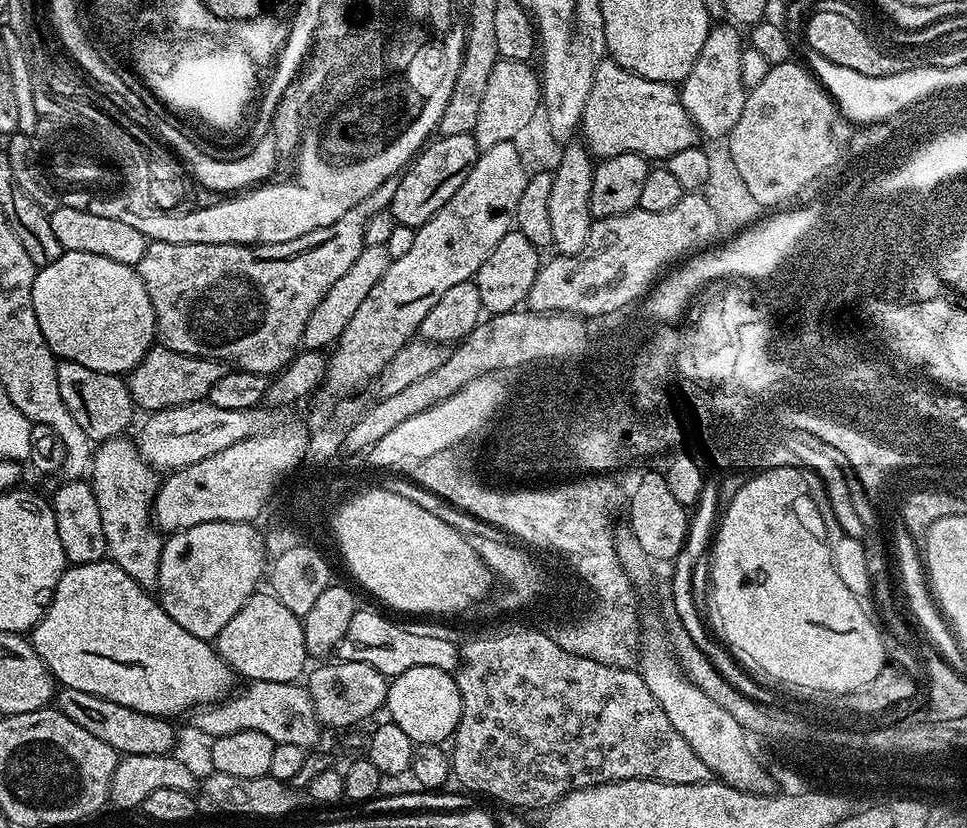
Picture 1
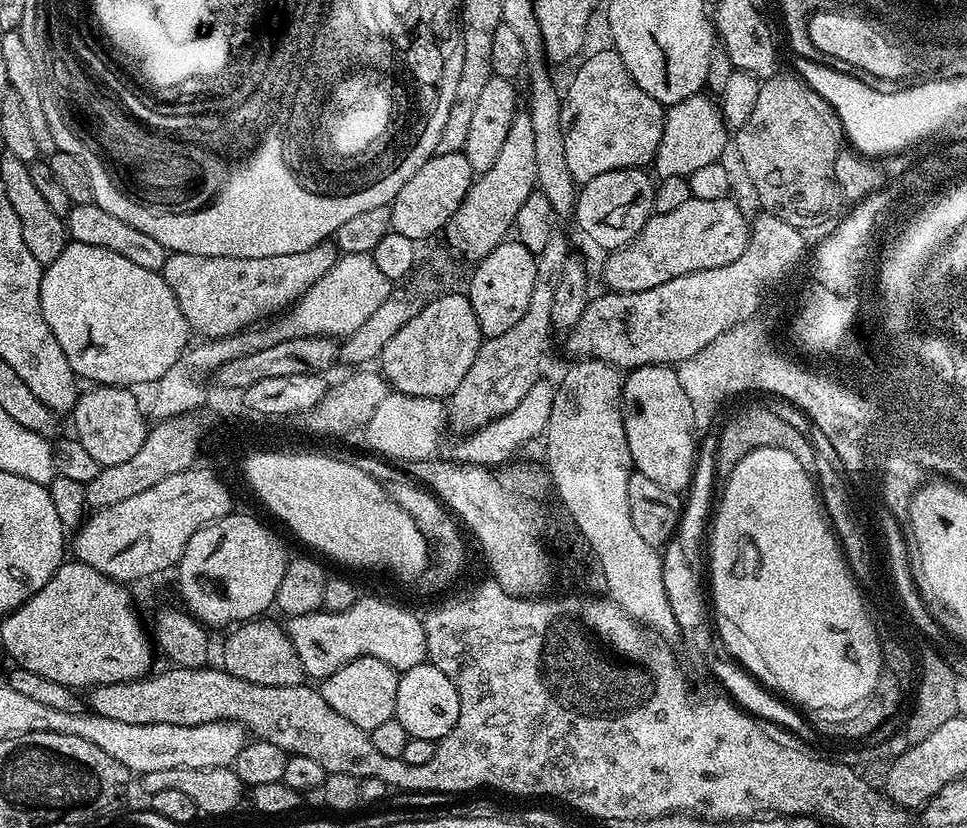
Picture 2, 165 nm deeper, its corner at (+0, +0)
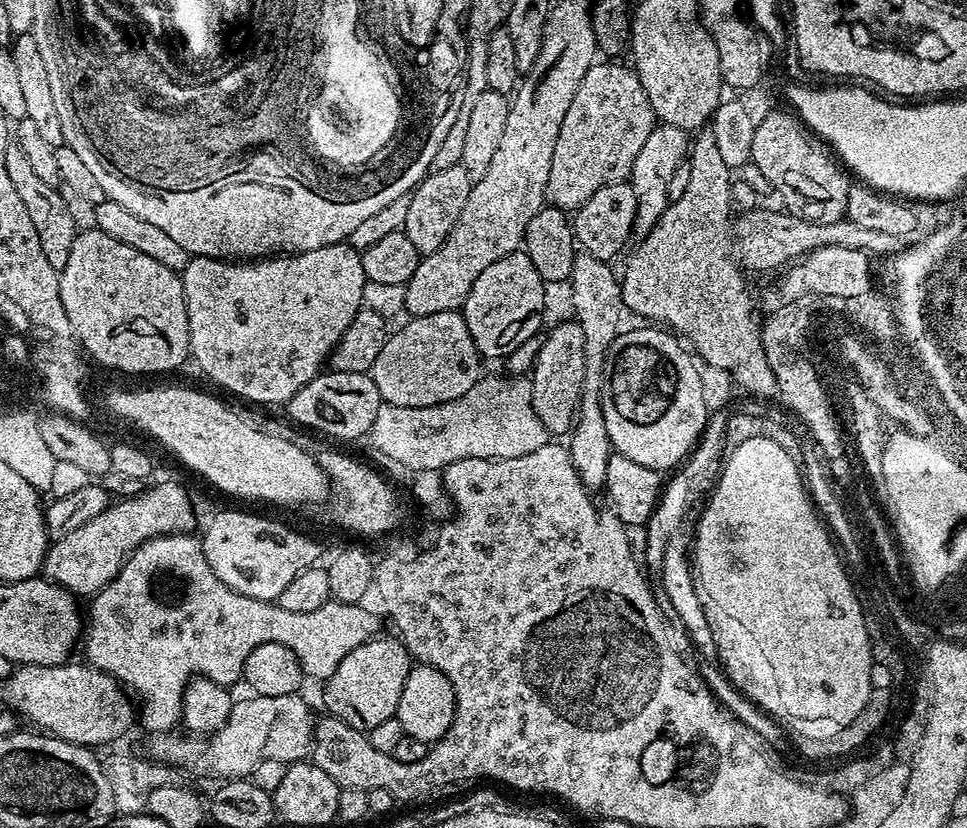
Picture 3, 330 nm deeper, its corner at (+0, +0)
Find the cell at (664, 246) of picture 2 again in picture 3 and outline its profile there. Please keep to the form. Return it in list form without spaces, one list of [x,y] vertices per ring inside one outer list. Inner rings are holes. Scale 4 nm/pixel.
[[[757,206],[752,211],[745,211],[734,224],[734,252],[740,267],[752,272],[770,272],[774,268],[783,269],[801,257],[824,246],[844,246],[851,250],[861,249],[869,254],[875,252],[897,251],[897,237],[881,234],[879,230],[866,230],[847,218],[829,224],[815,224],[792,215],[787,210],[775,212],[772,208]]]

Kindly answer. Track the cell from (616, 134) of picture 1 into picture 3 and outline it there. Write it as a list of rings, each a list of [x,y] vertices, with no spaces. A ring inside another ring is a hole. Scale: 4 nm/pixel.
[[[592,64],[590,70],[586,70],[586,78],[582,78],[582,86],[578,86],[578,94],[574,94],[574,102],[570,102],[570,110],[566,110],[562,130],[558,130],[558,143],[554,146],[554,159],[550,162],[548,175],[547,203],[572,214],[590,202],[602,186],[625,183],[631,177],[634,158],[638,158],[646,138],[650,138],[650,130],[654,130],[657,123],[646,90],[642,90],[642,82],[629,65],[627,68],[624,64]]]

